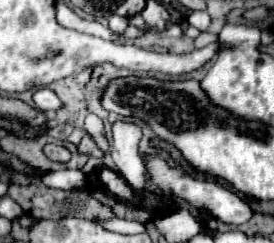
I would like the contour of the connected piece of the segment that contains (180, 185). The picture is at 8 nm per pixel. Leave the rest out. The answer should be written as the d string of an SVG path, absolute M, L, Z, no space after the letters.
M154 155L150 159L146 159L146 167L148 167L148 173L152 177L154 183L158 183L166 193L174 195L174 197L180 197L180 199L186 199L192 207L204 207L212 217L224 221L224 223L232 223L232 225L242 225L246 223L250 217L252 217L252 209L248 207L246 201L242 201L232 189L216 183L216 181L200 181L200 179L192 179L190 175L186 175L180 167L174 167L170 169L168 163L160 157L160 155Z

